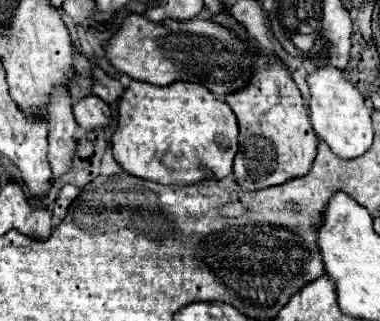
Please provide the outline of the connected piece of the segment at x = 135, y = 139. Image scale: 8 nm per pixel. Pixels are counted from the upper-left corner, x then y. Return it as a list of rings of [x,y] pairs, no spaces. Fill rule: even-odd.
[[[131,80],[119,98],[119,124],[111,138],[113,156],[125,172],[153,180],[159,184],[189,184],[203,180],[207,174],[225,178],[233,172],[233,158],[237,154],[237,120],[229,104],[211,94],[205,86],[195,82],[173,82],[169,86],[153,86]]]

